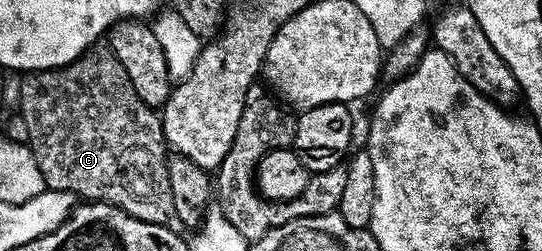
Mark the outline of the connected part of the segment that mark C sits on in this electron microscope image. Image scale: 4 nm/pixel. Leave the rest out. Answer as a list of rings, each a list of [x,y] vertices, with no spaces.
[[[99,42],[81,52],[71,64],[65,64],[59,68],[49,68],[43,72],[27,72],[21,77],[22,85],[18,88],[18,108],[20,118],[26,127],[26,140],[29,148],[38,163],[40,174],[47,189],[52,191],[74,192],[78,198],[86,202],[105,202],[114,204],[120,210],[124,210],[132,218],[143,220],[149,224],[169,225],[174,215],[172,206],[172,186],[168,186],[168,145],[166,136],[162,132],[162,118],[155,109],[149,108],[136,94],[132,86],[132,78],[128,78],[128,70],[120,66],[120,58],[110,49],[109,43]]]

